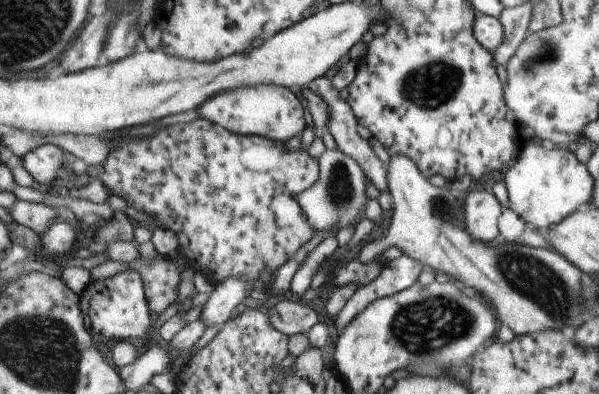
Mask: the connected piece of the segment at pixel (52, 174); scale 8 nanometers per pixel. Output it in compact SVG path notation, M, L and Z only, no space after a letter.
M43 144L22 156L23 167L44 188L53 186L58 181L58 170L64 167L63 149L57 145Z

